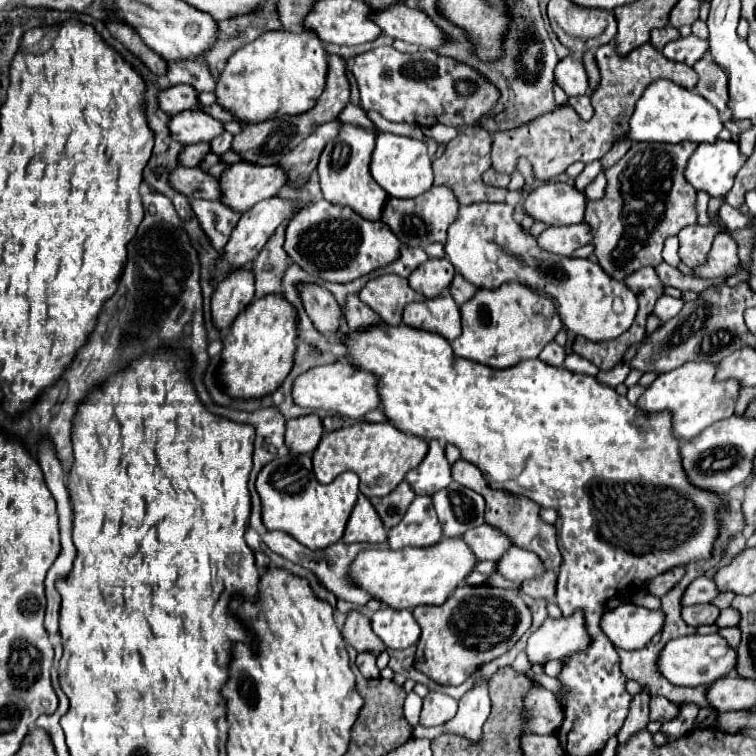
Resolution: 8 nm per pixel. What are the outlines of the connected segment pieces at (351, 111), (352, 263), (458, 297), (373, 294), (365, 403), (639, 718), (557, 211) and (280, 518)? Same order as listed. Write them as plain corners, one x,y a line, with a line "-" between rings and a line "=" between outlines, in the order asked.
352,103
340,113
340,119
342,119
344,123
358,125
358,127
362,127
362,129
368,129
368,131
376,133
376,125
368,119
368,115
366,115
360,107
356,107
356,105
352,105
=
326,199
302,207
286,227
284,251
308,275
332,283
350,283
400,257
398,237
382,221
364,221
352,209
332,205
=
456,273
456,277
452,279
452,285
450,285
450,295
454,297
454,301
458,305
462,305
464,301
468,301
472,297
474,291
476,291
476,287
470,281
466,281
460,273
=
380,275
368,281
358,297
370,309
374,309
386,325
402,323
402,309
406,303
424,301
424,297
412,291
408,281
400,275
=
336,361
330,365
320,365
298,377
294,383
294,401
300,407
326,409
350,419
362,419
368,411
380,407
378,393
378,377
370,371
362,371
356,365
348,365
348,361
=
642,687
640,693
636,693
632,697
630,713
628,713
622,729
618,731
618,741
626,741
636,729
646,727
646,723
648,723
648,701
650,701
650,693
646,687
=
544,183
536,187
524,203
528,215
546,225
576,225
580,221
564,219
582,219
588,199
582,191
568,183
=
308,455
274,459
262,467
256,479
256,491
262,501
262,521
266,529
284,531
308,549
326,549
342,539
346,521
356,505
358,483
360,479
352,471
342,473
328,485
318,483

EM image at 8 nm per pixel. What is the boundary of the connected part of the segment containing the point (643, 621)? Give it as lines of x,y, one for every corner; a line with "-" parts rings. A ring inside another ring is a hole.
634,603
618,605
600,619
600,629
612,641
612,645
634,651
642,649
664,625
662,609
646,609

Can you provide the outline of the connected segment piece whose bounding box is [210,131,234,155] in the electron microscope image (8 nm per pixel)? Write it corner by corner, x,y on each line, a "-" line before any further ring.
224,131
214,143
210,143
210,147
212,147
212,151
214,153
226,153
228,149
232,149
232,139
234,139
234,135
232,133
228,133
228,131

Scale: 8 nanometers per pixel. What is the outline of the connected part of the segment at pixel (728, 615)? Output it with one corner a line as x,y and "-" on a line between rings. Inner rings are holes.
726,607
726,609
722,609
716,625
718,627
732,627
732,625
738,625
738,621
740,621
740,611
736,611
734,607

